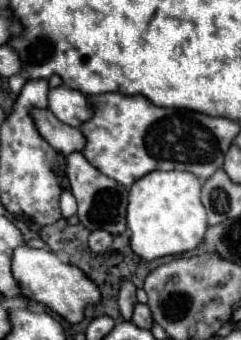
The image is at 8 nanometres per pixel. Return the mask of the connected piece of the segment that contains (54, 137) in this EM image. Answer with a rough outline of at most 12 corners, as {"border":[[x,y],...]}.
{"border":[[47,108],[31,114],[41,138],[67,156],[83,150],[79,128],[63,124]]}

